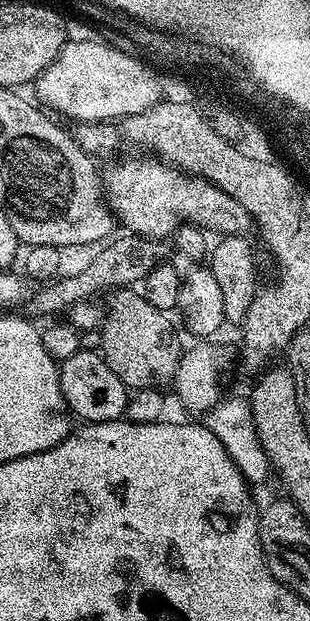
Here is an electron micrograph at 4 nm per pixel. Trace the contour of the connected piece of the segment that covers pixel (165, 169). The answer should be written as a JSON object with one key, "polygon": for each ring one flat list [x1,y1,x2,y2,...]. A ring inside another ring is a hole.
{"polygon":[[155,156,121,157,108,171,102,174,102,191,108,208,115,221,124,225,125,231,141,234,144,238,164,240,177,228,191,224,205,231,217,230,217,235,247,235,253,229,252,218,226,192,222,192,214,184,204,178,194,178,183,170,161,162],[169,233,169,234,168,234],[168,234,168,235,167,235]]}

